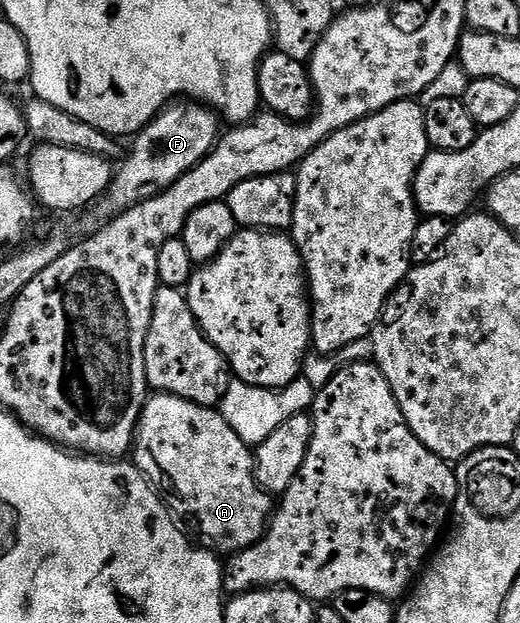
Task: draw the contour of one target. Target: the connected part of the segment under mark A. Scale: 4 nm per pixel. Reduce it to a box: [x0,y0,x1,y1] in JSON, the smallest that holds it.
[133,393,273,555]

